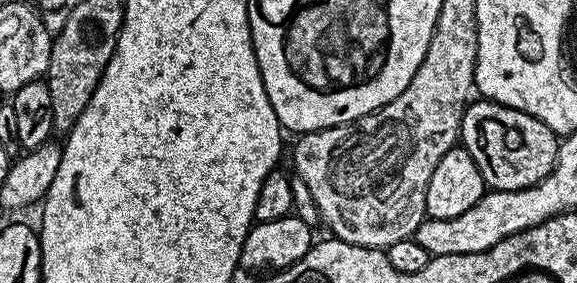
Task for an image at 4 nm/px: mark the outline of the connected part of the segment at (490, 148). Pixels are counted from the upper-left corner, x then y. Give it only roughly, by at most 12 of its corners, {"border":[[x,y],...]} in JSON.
{"border":[[487,100],[459,141],[485,187],[525,190],[561,143],[542,120]]}

